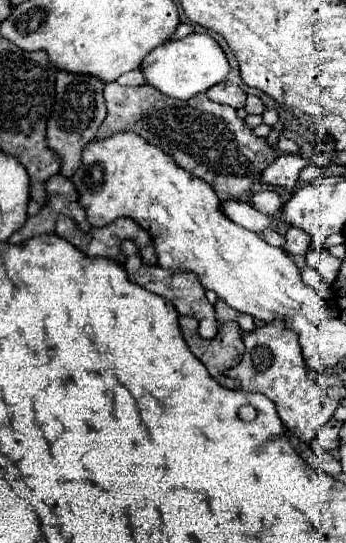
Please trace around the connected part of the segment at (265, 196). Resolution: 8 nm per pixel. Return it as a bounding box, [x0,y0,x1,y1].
[250,191,282,215]

